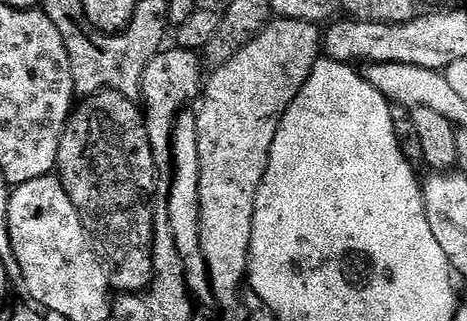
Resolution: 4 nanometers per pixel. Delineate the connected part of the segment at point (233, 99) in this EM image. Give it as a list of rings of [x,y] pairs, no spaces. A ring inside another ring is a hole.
[[[273,19],[254,40],[246,43],[234,59],[226,62],[207,78],[202,89],[204,106],[198,109],[198,159],[200,160],[200,238],[202,255],[206,255],[212,296],[224,305],[237,304],[248,276],[248,252],[258,187],[266,175],[274,135],[290,103],[302,91],[312,68],[322,57],[322,29],[305,21]]]

